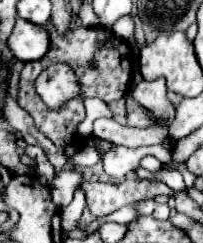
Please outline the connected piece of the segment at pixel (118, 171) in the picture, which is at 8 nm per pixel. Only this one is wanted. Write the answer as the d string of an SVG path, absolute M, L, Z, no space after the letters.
M113 145L105 155L103 155L103 169L107 175L115 179L123 179L127 173L135 171L140 166L143 157L154 156L161 163L166 164L172 158L172 153L163 145L152 145L137 148L123 147L123 145Z

